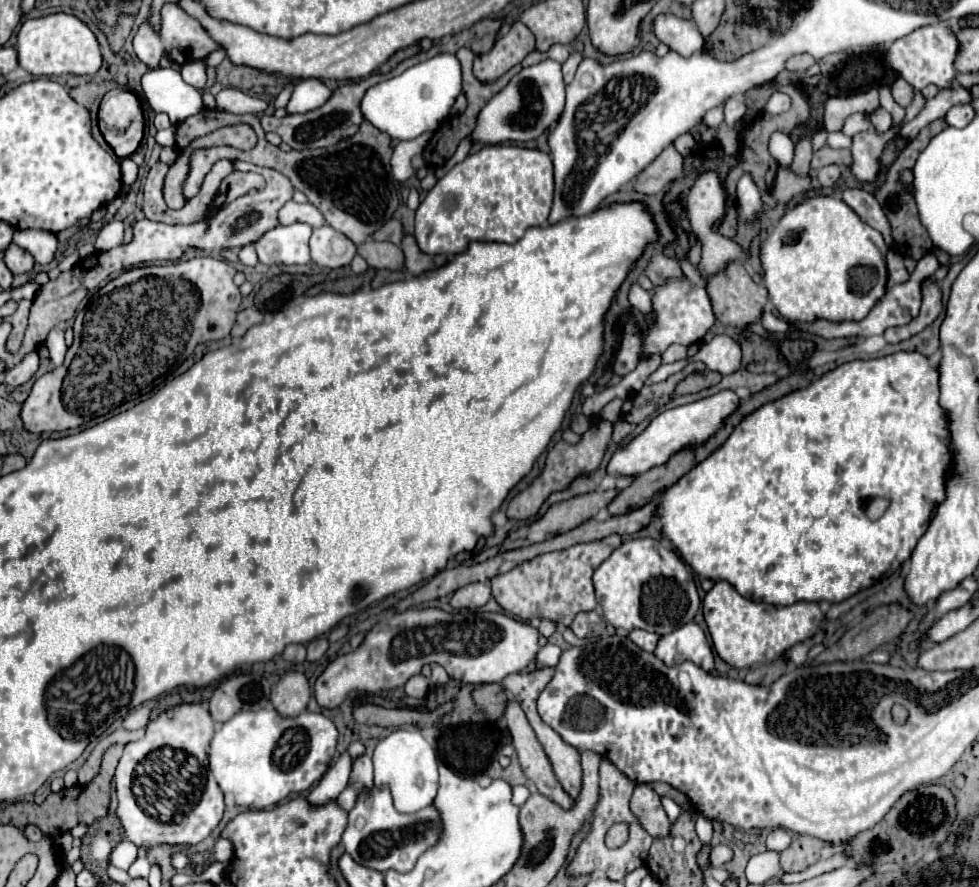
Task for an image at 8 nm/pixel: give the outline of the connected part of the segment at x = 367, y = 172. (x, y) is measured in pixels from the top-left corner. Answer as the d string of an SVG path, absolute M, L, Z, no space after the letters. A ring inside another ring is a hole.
M202 109L194 117L188 117L186 121L178 123L176 127L176 149L184 151L184 143L190 143L196 137L204 137L206 133L212 133L214 129L220 129L224 125L236 125L236 123L248 123L256 135L258 143L250 151L240 151L234 147L210 147L210 149L196 149L190 155L190 171L188 177L182 185L182 193L186 199L194 197L210 171L210 167L218 159L242 159L250 161L254 165L262 167L274 167L286 177L290 177L292 185L306 193L308 201L320 209L324 215L326 223L334 227L336 231L344 233L354 245L362 245L368 241L372 233L376 233L386 221L392 219L396 207L398 207L398 195L392 179L392 169L390 169L390 137L386 133L380 133L370 125L368 121L362 121L360 131L352 135L350 139L340 141L334 147L326 149L304 149L304 151L290 151L284 153L278 147L270 145L264 139L264 131L260 127L260 119L256 115L232 115L220 109Z

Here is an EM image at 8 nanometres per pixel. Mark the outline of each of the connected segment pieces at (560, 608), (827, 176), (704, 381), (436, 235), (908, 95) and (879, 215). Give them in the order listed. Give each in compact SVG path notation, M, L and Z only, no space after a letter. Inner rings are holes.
M608 535L598 541L588 541L588 543L576 543L568 549L562 551L552 551L552 553L542 553L530 561L520 563L518 567L510 569L508 573L496 575L492 579L492 595L498 601L498 605L524 619L550 619L554 623L570 625L574 617L580 611L592 611L596 609L596 597L594 597L594 587L592 587L592 575L600 567L604 559L610 557L610 553L624 543L622 535Z
M826 165L818 171L818 181L822 187L832 187L840 177L840 167L838 165Z
M704 371L704 373L692 373L690 377L686 377L684 381L680 381L676 385L676 391L674 395L686 395L686 393L696 393L700 389L706 389L706 387L712 387L720 381L722 377L718 373L710 373L710 371Z
M486 145L454 165L416 209L416 243L428 255L458 255L472 241L516 243L526 229L544 227L554 193L552 159L538 149Z
M898 77L896 83L892 85L892 97L894 97L894 101L898 105L902 105L902 107L908 107L912 103L912 95L914 95L914 89L902 77Z
M846 189L842 193L842 201L848 203L862 217L862 221L866 221L870 227L880 231L884 235L884 241L888 247L892 245L892 229L890 229L888 217L884 215L882 207L878 205L878 201L874 199L872 193L868 193L864 189Z

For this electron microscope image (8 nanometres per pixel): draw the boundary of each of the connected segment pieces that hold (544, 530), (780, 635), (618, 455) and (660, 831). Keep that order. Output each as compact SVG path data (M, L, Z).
M610 489L610 491L604 491L604 493L586 493L586 495L578 495L578 497L572 497L568 501L560 501L560 503L554 503L538 521L534 523L526 523L514 531L508 531L504 543L500 545L500 551L510 551L510 549L518 549L518 547L524 547L524 545L532 545L532 543L538 543L538 541L546 541L558 533L564 533L564 531L570 531L574 527L578 527L580 523L584 523L588 517L596 515L602 507L606 507L614 497L616 497L616 489Z
M716 581L714 587L706 593L702 601L704 621L708 625L714 649L722 661L732 667L752 667L758 663L774 661L780 657L786 647L794 647L796 643L812 637L820 621L824 619L818 603L794 603L786 607L774 607L768 603L756 603L744 599L730 583Z
M720 391L712 397L706 397L682 407L674 407L656 415L640 435L636 435L630 443L614 451L612 459L608 461L606 475L636 477L638 473L644 473L654 465L662 465L662 461L666 461L670 453L676 453L678 449L682 449L682 445L690 445L690 441L706 441L706 437L714 435L722 427L722 421L736 407L738 407L738 395L734 391Z
M636 785L630 799L630 811L652 837L666 837L670 833L670 819L662 807L660 795L652 787Z

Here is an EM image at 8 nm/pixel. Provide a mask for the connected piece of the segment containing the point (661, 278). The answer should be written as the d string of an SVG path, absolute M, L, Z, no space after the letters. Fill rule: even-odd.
M654 255L650 259L650 263L648 263L648 267L644 269L644 275L654 285L660 285L660 283L664 283L670 277L682 277L682 269L680 269L680 265L674 259L670 259L666 255Z

